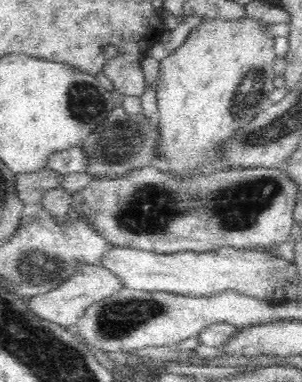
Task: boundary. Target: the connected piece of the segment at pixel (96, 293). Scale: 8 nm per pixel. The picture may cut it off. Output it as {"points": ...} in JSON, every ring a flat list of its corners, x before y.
{"points":[[79,261,75,275,69,281,63,281,59,287,51,289,51,292,29,298,27,302,30,311,39,315,41,319,53,321,53,323,65,328,74,328,75,323,85,314,88,308,106,301,124,288,121,278,117,277,117,274,113,271,103,267,103,265,86,265,86,263]]}

